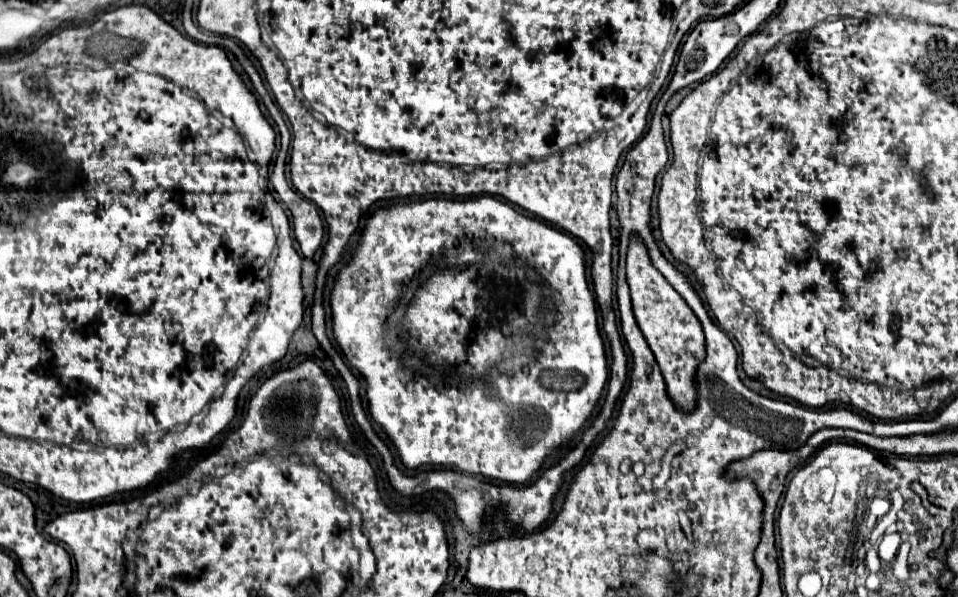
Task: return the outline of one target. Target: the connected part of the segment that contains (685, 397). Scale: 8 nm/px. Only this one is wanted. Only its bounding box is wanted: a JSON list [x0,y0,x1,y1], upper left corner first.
[627,237,705,411]

